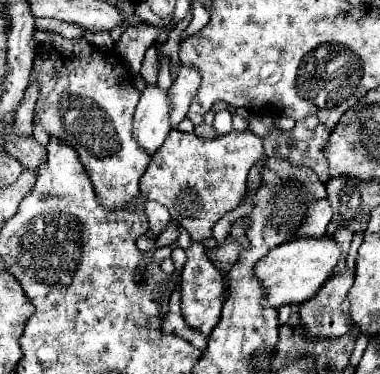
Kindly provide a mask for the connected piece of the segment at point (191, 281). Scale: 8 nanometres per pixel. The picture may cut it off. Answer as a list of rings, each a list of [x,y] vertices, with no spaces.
[[[192,243],[186,249],[186,265],[182,269],[182,281],[180,281],[180,293],[182,293],[182,313],[186,323],[200,331],[202,335],[210,335],[212,329],[218,325],[220,321],[220,313],[222,313],[222,303],[224,303],[224,273],[220,273],[218,269],[214,269],[214,265],[210,263],[210,259],[206,257],[206,249],[202,243]]]

